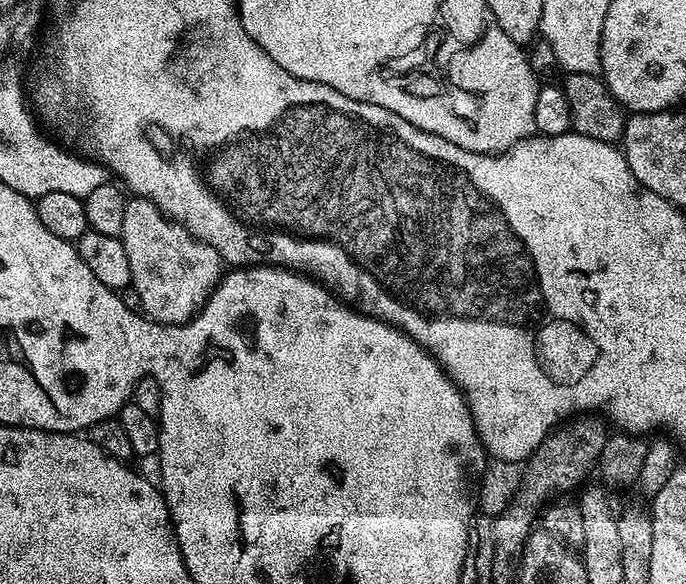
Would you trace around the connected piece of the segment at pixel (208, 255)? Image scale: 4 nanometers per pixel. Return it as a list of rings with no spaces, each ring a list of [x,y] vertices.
[[[144,196],[129,199],[119,238],[130,261],[130,287],[142,298],[143,315],[158,324],[181,325],[193,320],[222,279],[218,250],[192,236]]]

